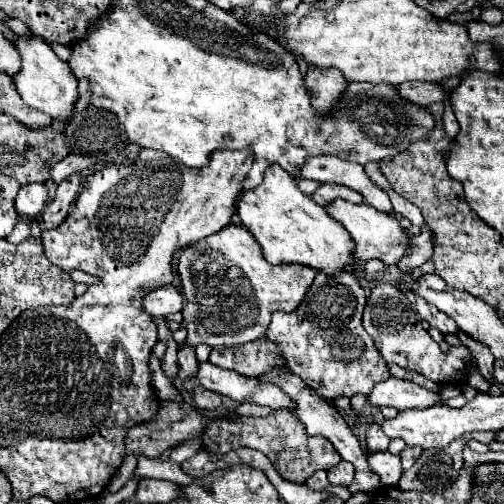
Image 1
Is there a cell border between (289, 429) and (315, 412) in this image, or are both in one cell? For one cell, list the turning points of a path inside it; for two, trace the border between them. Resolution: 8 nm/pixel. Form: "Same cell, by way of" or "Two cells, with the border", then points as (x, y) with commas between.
Two cells, with the border (292, 410), (294, 417), (302, 423), (302, 427), (305, 427), (309, 436), (321, 435), (327, 438), (339, 453), (339, 456), (341, 456), (342, 461)

